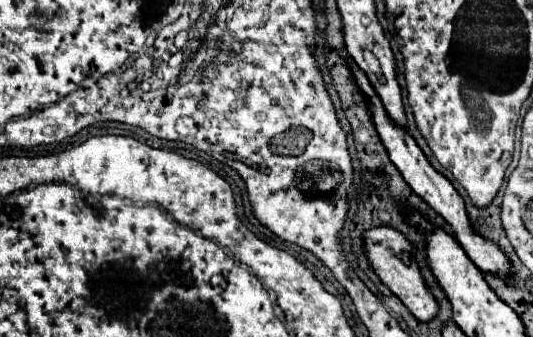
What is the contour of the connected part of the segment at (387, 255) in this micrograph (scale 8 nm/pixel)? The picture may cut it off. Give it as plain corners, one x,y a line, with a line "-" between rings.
373,227
363,233
363,247
365,247
367,263
375,271
375,275
381,279
381,283
389,287
389,291
395,293
419,321
429,321
431,317
435,317
439,305
429,293
419,267
411,259
411,251
413,251
411,243
399,231
393,231
389,227

